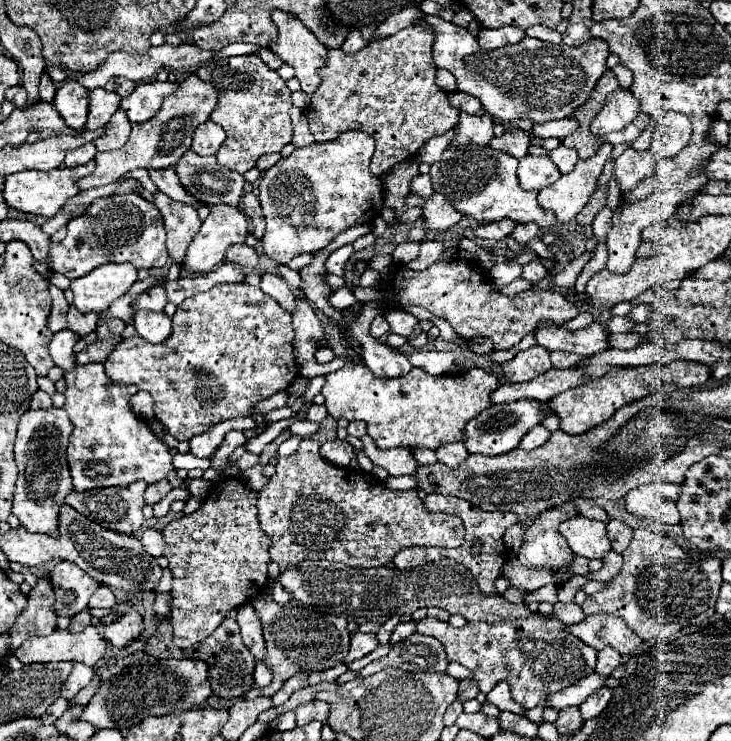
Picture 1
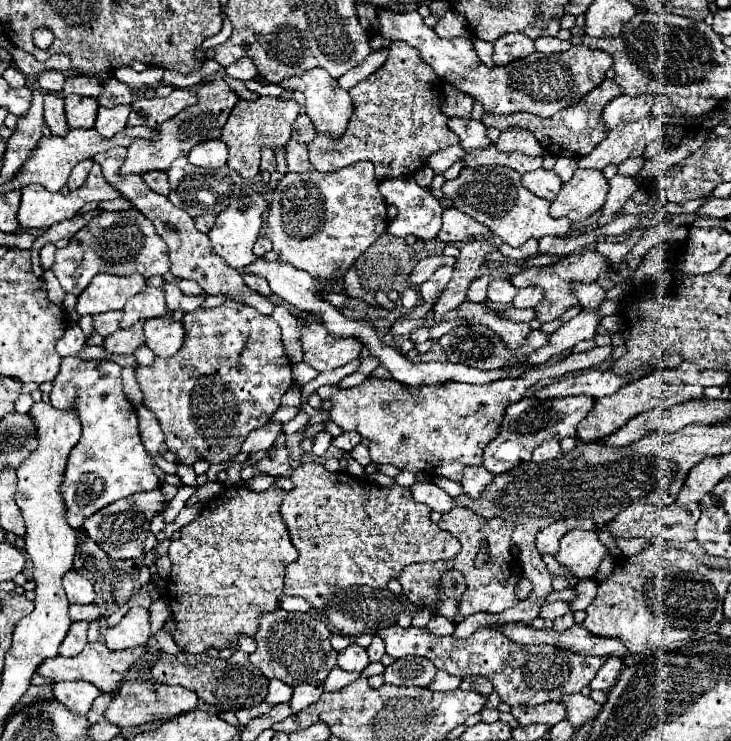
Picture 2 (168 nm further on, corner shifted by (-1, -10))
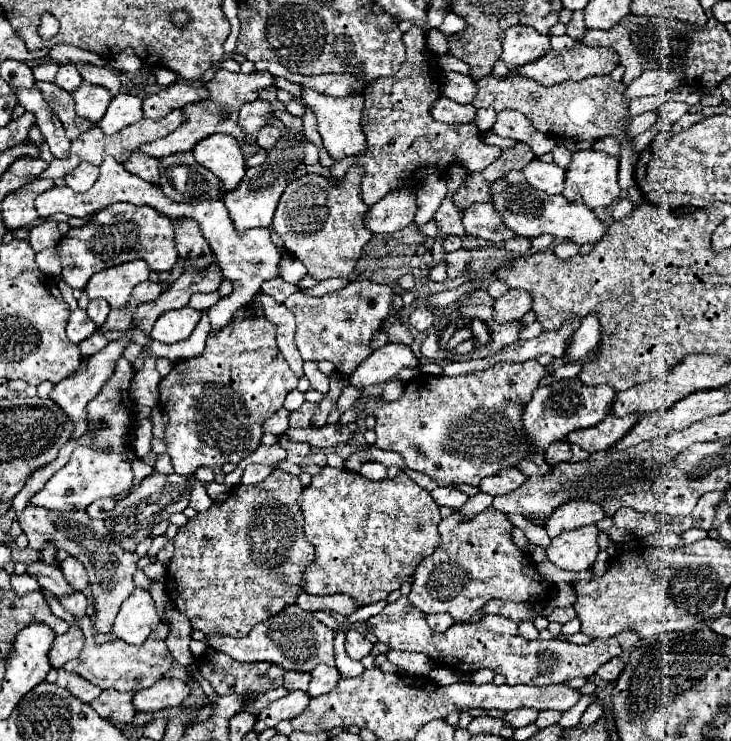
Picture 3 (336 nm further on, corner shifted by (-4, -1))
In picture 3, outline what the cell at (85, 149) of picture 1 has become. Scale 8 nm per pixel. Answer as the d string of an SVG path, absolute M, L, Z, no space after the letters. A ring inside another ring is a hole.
M79 163L67 177L65 177L65 183L73 189L73 191L89 191L95 181L99 177L99 167L97 165L91 165L91 163Z

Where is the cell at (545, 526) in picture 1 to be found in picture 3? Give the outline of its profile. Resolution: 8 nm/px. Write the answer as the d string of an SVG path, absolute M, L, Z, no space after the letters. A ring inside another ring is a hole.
M569 501L555 509L543 527L549 537L557 537L565 529L597 524L603 518L604 511L599 504L592 501Z

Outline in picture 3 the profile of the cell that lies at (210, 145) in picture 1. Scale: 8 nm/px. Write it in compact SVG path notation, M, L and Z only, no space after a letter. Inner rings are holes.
M215 133L199 141L199 145L195 145L193 149L193 155L197 163L205 165L219 179L223 179L225 191L235 189L247 169L237 139L227 133Z

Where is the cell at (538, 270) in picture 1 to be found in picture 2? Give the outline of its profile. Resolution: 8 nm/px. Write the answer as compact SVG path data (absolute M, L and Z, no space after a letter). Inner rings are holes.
M528 286L528 288L520 288L518 294L512 300L514 308L534 308L538 306L540 298L542 298L542 290L538 286Z

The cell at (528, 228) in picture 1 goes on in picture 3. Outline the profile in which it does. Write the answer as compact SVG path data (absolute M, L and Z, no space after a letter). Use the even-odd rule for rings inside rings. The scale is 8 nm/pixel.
M513 237L513 239L505 241L505 247L507 247L509 251L519 253L519 255L525 255L525 253L529 253L529 249L531 249L531 241L529 241L527 237Z

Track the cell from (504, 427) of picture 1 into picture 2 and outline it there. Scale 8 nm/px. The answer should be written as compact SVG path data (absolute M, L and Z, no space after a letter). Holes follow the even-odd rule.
M584 394L566 396L566 398L550 398L550 400L538 400L534 396L526 396L520 402L508 406L498 438L494 438L490 446L484 450L484 468L494 474L504 474L512 470L514 466L530 462L534 448L540 446L542 442L552 440L552 438L556 440L576 438L576 428L580 420L584 420L588 412L594 408L594 402L596 398L584 396Z

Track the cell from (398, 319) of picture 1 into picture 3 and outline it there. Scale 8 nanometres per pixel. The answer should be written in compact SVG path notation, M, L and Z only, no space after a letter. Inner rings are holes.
M417 309L417 311L413 311L413 315L409 317L409 321L411 321L411 325L417 331L425 333L433 325L433 313L429 309Z

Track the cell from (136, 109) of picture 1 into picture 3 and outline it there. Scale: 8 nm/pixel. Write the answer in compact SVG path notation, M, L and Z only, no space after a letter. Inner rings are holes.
M187 81L173 83L161 89L155 95L143 99L143 117L147 119L163 119L167 113L185 107L187 103L197 103L209 97L209 91L201 85L193 85Z

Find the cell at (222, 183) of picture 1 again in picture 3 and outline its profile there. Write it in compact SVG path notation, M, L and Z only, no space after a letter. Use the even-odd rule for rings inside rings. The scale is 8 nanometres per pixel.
M175 153L163 157L161 161L161 181L159 187L173 201L197 203L201 199L219 199L225 195L221 191L219 179L193 159L193 153Z

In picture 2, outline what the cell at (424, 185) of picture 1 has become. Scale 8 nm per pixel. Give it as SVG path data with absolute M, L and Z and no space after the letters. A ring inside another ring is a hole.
M412 176L384 180L384 182L379 183L378 188L386 203L398 208L398 216L388 222L386 232L398 237L412 234L412 236L418 236L418 238L424 238L424 240L434 240L438 236L440 226L442 226L442 220L440 220L442 204L440 204L440 200L436 200L432 196L432 192L428 188L418 186Z

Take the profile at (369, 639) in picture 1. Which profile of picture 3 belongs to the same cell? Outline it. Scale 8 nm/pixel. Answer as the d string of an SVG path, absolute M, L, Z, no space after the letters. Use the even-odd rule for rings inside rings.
M349 631L347 637L345 637L345 649L347 649L347 655L351 659L363 659L371 653L371 643L365 641L365 637L361 633L355 633L355 631Z

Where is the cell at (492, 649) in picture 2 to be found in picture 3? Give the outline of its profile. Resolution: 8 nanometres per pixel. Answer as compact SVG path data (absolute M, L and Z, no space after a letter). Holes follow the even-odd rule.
M403 595L395 603L387 603L385 609L369 617L367 629L385 645L397 651L421 651L427 653L437 665L451 665L461 673L473 673L477 669L493 669L507 677L509 685L551 685L565 683L575 677L593 677L595 671L613 657L619 657L625 649L633 649L639 641L637 633L625 631L611 639L593 639L587 645L573 645L561 639L535 639L527 641L517 633L517 623L501 615L483 615L477 623L453 623L445 633L429 629L423 613L415 609Z

